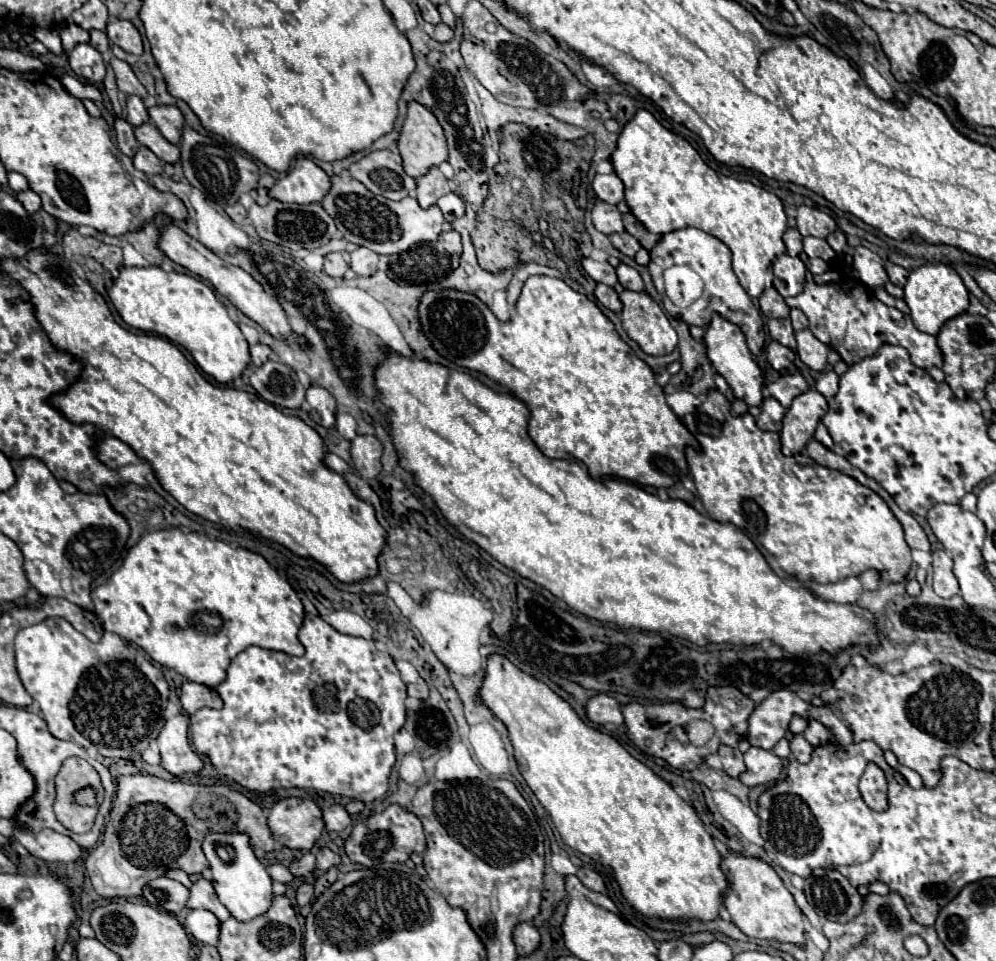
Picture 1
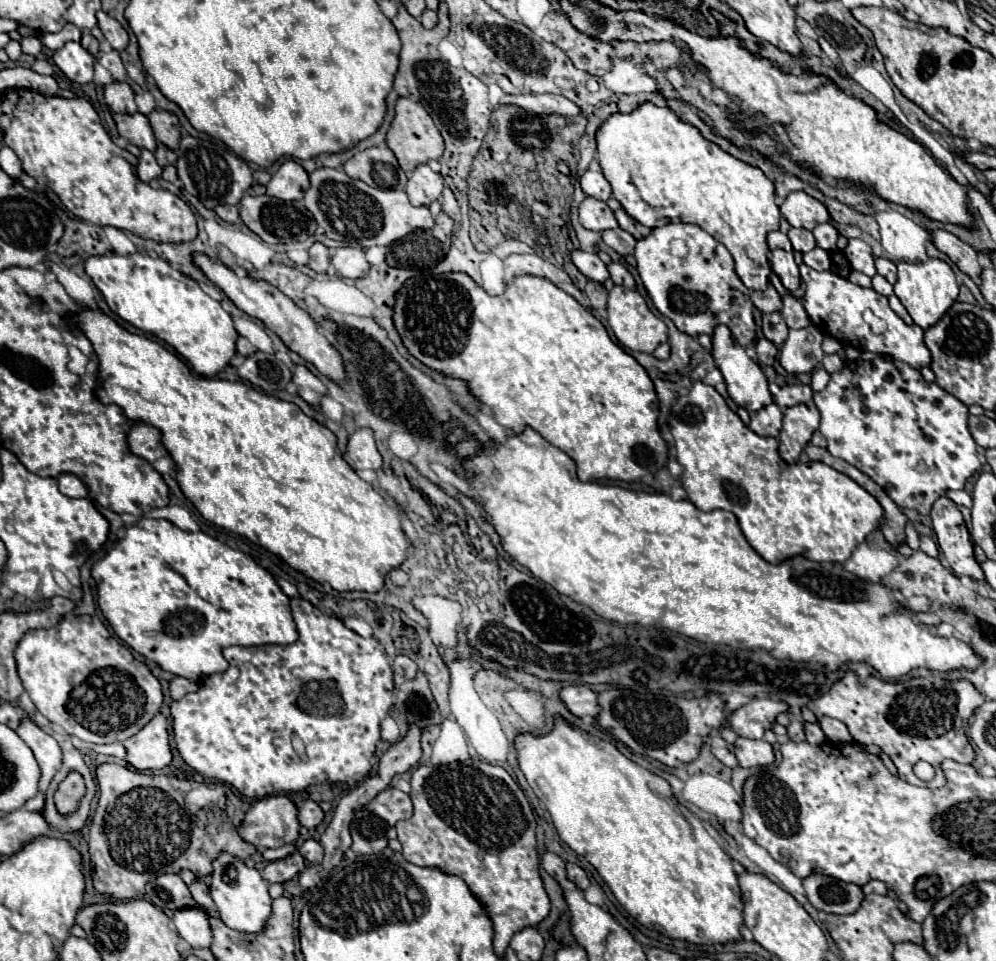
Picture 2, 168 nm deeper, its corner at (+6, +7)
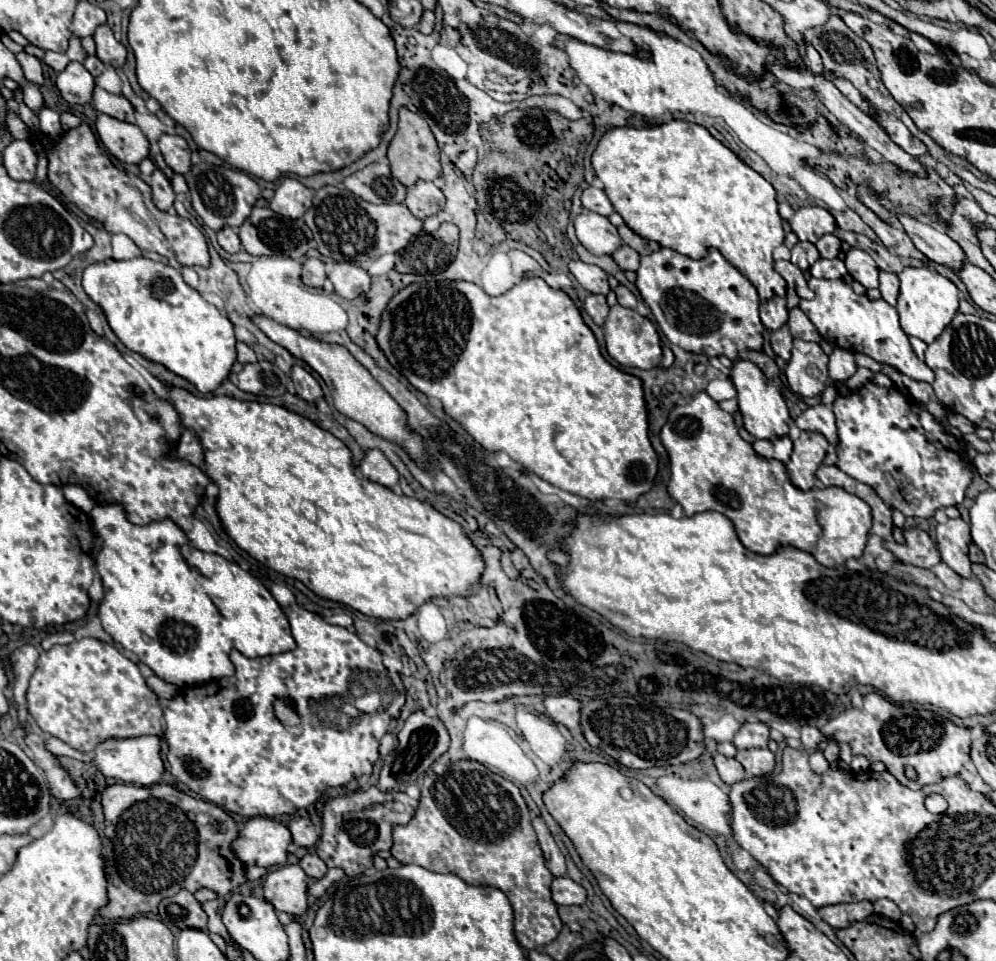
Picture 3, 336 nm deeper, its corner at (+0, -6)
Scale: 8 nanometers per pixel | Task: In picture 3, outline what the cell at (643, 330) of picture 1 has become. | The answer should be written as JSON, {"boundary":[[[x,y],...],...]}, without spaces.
{"boundary":[[[614,305],[606,317],[604,323],[604,333],[606,333],[606,349],[608,355],[618,361],[620,365],[626,367],[640,367],[640,369],[654,369],[662,361],[662,345],[660,345],[660,335],[656,327],[652,325],[650,319],[642,317],[634,309]]]}

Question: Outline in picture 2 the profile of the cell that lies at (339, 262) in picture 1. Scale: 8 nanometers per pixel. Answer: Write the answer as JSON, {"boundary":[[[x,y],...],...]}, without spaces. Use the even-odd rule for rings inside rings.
{"boundary":[[[314,242],[314,248],[310,250],[312,254],[310,254],[310,262],[308,262],[308,266],[314,270],[314,272],[324,272],[326,270],[326,266],[328,266],[328,248],[326,246],[322,246],[320,242]],[[316,246],[320,246],[320,250],[316,250]]]}

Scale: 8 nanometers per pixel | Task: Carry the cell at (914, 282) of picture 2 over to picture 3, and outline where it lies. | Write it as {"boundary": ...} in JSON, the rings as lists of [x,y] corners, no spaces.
{"boundary":[[[908,267],[898,277],[900,277],[900,295],[896,309],[900,313],[902,329],[912,337],[922,339],[924,343],[932,343],[958,313],[958,303],[960,303],[958,287],[930,267],[920,267],[920,269]]]}

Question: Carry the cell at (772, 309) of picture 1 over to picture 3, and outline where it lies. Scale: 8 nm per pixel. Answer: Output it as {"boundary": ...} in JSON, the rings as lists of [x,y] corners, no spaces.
{"boundary":[[[772,297],[760,303],[760,319],[768,329],[780,329],[788,321],[788,309],[784,297]]]}

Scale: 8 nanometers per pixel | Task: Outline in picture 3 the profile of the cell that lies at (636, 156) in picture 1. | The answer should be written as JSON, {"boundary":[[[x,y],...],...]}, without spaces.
{"boundary":[[[670,119],[662,125],[644,129],[616,127],[606,131],[598,141],[592,155],[592,167],[596,177],[604,183],[604,191],[614,209],[634,233],[640,233],[640,237],[656,241],[662,247],[674,249],[692,259],[704,257],[706,249],[714,247],[752,281],[762,301],[774,295],[786,295],[786,281],[774,271],[772,259],[772,251],[784,241],[776,191],[762,175],[714,139],[708,129],[682,119]]]}

